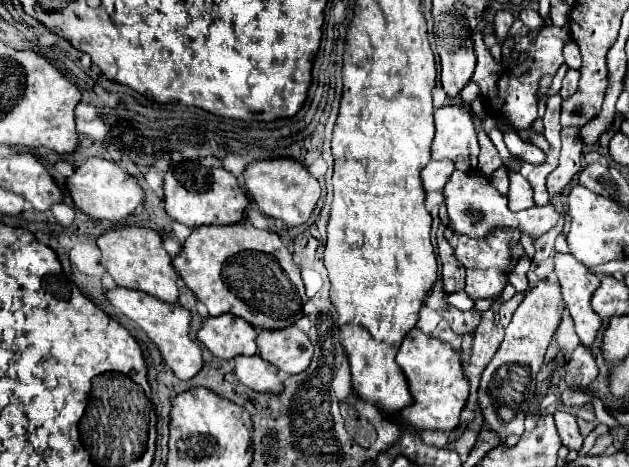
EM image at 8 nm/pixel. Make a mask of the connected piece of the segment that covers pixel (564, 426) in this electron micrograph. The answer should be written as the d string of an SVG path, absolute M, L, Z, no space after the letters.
M555 413L553 417L555 417L557 431L559 431L559 437L561 437L563 445L567 445L569 449L581 449L583 437L579 433L575 415L571 415L571 413Z

